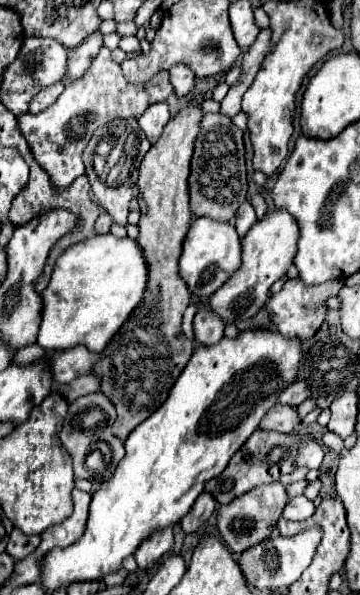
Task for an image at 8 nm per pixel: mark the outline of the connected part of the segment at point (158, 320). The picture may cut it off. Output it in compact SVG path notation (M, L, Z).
M193 99L191 103L183 105L139 165L137 185L141 221L137 243L145 253L151 277L141 305L111 339L103 351L105 359L101 359L93 369L93 373L103 375L101 391L117 409L113 431L121 441L125 441L129 433L167 399L169 389L195 349L193 343L185 343L185 335L181 331L181 317L191 303L191 293L179 275L179 255L183 253L183 239L191 227L187 177L191 173L191 155L199 133L199 123L205 115L201 103L203 99Z

